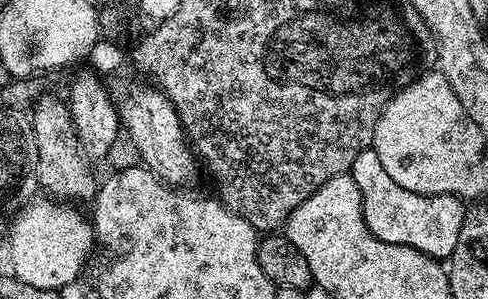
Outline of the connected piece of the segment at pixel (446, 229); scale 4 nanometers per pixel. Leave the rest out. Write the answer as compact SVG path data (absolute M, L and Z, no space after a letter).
M372 149L362 151L348 173L356 181L356 189L360 189L364 221L373 235L392 245L420 249L420 253L439 261L449 260L452 249L456 249L456 237L460 237L460 225L466 216L463 200L457 195L412 193L396 185L396 181L384 173L384 165L380 165L380 157Z

